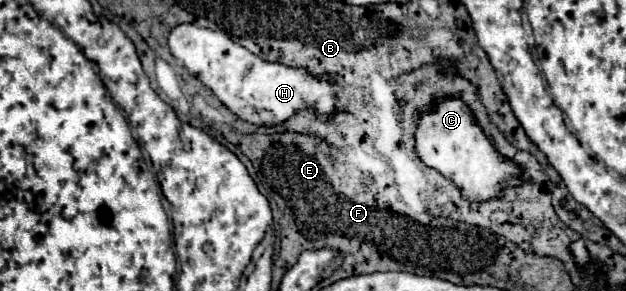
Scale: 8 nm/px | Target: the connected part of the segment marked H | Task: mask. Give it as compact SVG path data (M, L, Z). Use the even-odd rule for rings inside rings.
M194 24L176 26L168 36L168 46L174 58L180 60L186 70L194 74L204 86L208 86L228 110L232 110L242 120L258 126L280 124L306 106L328 116L334 112L336 94L342 90L328 78L320 80L306 74L306 70L286 68L282 64L266 64L246 48L234 44L222 32L200 28Z

